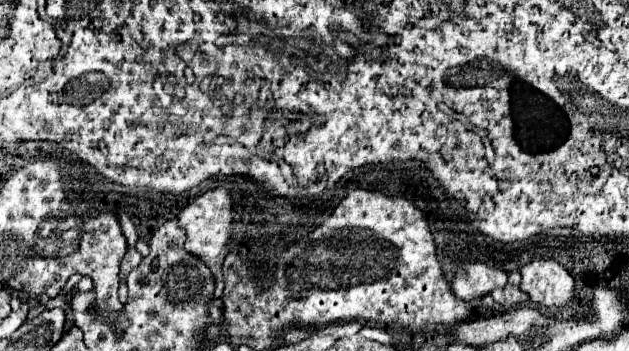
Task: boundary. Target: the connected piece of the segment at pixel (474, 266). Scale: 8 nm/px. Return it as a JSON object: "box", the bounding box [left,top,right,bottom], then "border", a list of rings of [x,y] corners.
{"box":[452,262,508,302],"border":[[[466,262],[460,264],[456,276],[452,280],[452,290],[458,298],[470,302],[472,298],[480,298],[492,292],[498,286],[504,286],[508,274],[500,268],[488,266],[484,262]]]}

